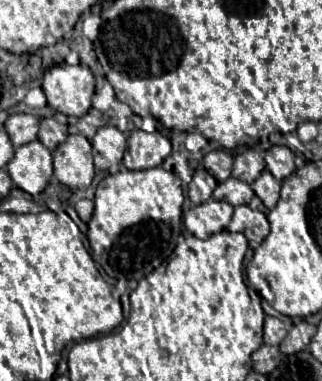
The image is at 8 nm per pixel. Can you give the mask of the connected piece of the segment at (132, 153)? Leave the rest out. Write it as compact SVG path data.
M134 130L128 138L128 150L124 154L124 166L128 170L146 170L146 168L154 168L160 166L162 160L172 152L170 148L170 140L166 136L162 136L160 132L144 132L144 130Z

